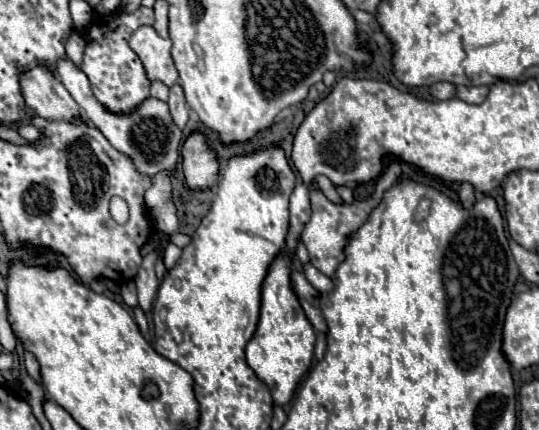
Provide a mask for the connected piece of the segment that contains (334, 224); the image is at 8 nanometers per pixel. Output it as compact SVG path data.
M397 161L387 163L383 175L377 179L377 187L375 187L373 197L369 197L367 201L355 201L353 205L347 205L347 203L335 205L321 191L317 191L317 189L311 191L311 211L313 213L311 213L311 221L303 229L301 241L309 251L309 259L311 259L313 267L317 267L327 277L335 275L335 269L343 263L343 249L347 245L347 237L351 237L351 233L355 233L355 229L359 229L359 225L363 225L363 221L367 221L371 209L375 209L375 205L379 205L379 201L383 201L383 193L387 189L391 189L391 185L395 185L395 181L399 177L401 177L399 163Z

